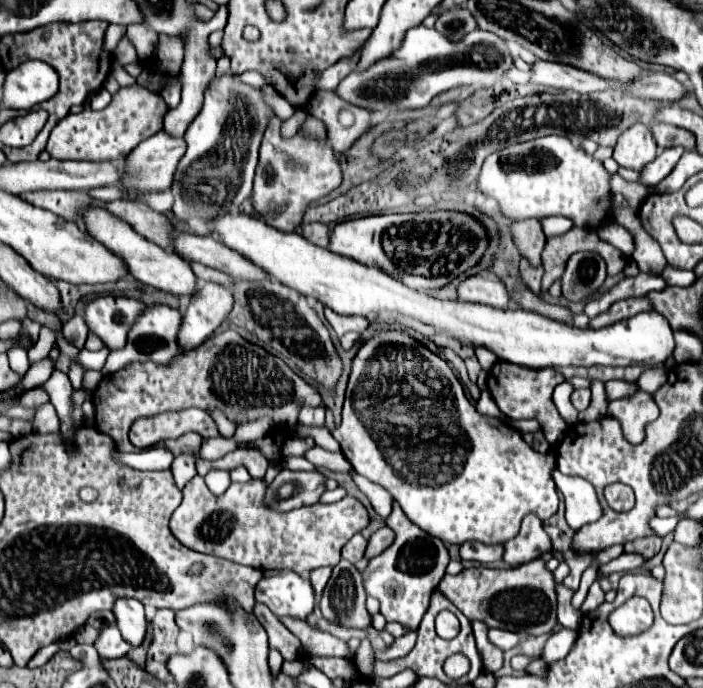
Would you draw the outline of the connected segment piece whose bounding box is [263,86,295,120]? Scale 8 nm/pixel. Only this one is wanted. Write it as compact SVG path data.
M263 86L263 90L265 90L267 94L271 92L271 108L275 110L275 116L277 116L277 118L287 120L287 118L291 118L291 116L293 116L293 112L295 112L295 110L293 110L293 106L291 106L283 96L279 98L279 96L273 92L273 88L271 88L271 86Z

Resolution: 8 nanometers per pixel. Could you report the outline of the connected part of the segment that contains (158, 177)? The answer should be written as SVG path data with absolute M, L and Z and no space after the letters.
M165 130L157 132L155 136L147 138L145 142L141 142L125 160L125 174L123 174L123 186L125 190L137 198L141 198L143 194L149 192L159 192L171 186L173 182L173 174L177 170L177 162L183 158L185 154L185 138L173 138L171 134L167 134Z

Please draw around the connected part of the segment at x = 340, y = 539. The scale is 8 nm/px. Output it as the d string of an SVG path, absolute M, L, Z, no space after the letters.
M197 474L183 488L183 502L173 512L169 528L183 546L195 552L233 560L261 572L289 568L305 576L321 566L337 566L343 544L369 524L365 506L353 496L333 504L311 504L277 514L261 504L263 490L263 480L249 480L245 484L231 484L225 494L213 496L203 476Z

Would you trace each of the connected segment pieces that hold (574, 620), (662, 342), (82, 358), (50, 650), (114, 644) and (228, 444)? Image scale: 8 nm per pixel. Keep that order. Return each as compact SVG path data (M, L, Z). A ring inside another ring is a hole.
M557 586L557 598L559 598L559 624L565 626L565 628L571 628L575 632L579 632L579 624L581 624L581 612L575 610L571 606L571 596L573 596L573 590L569 590L567 586Z
M225 214L211 220L213 234L261 266L269 276L281 284L317 298L321 304L337 314L367 316L367 314L401 314L417 318L437 330L451 334L471 344L493 350L501 360L527 368L559 368L559 366L661 366L675 350L675 338L669 322L657 312L641 312L611 326L593 330L577 328L567 322L557 322L529 310L497 310L481 304L463 304L451 300L437 300L427 294L407 288L403 282L387 276L379 268L363 266L351 258L333 254L327 248L311 244L305 236L295 232L281 232L265 220L249 214Z
M109 348L91 352L91 350L79 350L79 354L75 358L71 358L71 362L77 362L83 366L83 370L101 370L105 364L105 358L109 354Z
M49 644L49 646L45 646L45 648L41 648L31 660L29 660L29 666L43 666L55 652L59 652L59 648L57 648L57 644Z
M109 624L101 630L95 648L99 652L101 658L121 658L127 656L127 652L131 650L129 642L125 642L125 638L121 638L121 632L117 630L115 624Z
M209 438L209 440L203 440L203 446L201 446L201 456L207 458L207 460L217 460L221 456L225 456L227 452L235 450L237 444L235 444L235 438L233 440L225 440L225 438Z

